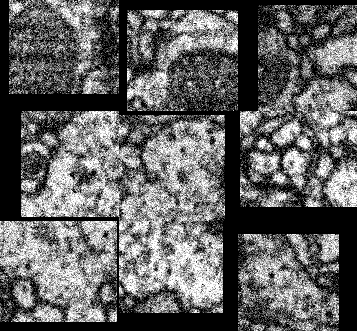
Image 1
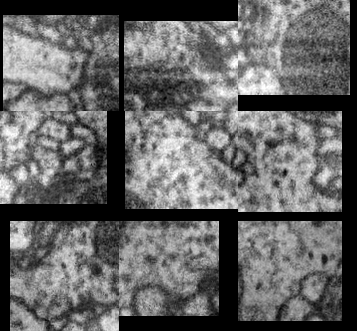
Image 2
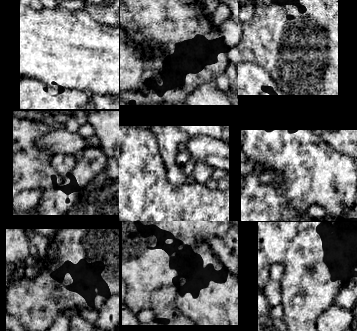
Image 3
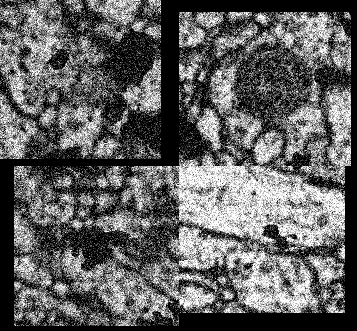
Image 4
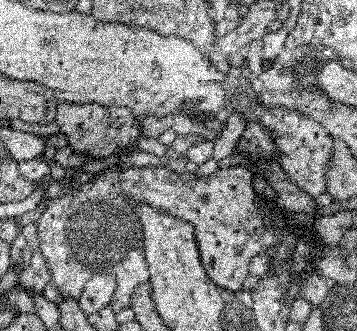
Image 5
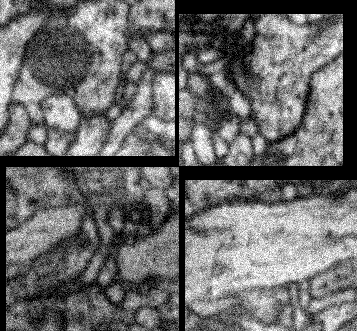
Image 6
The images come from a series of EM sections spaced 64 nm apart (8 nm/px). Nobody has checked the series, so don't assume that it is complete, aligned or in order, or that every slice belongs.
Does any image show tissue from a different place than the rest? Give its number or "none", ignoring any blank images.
none

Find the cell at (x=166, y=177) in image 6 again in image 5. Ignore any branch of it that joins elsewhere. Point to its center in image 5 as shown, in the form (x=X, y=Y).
(x=217, y=5)

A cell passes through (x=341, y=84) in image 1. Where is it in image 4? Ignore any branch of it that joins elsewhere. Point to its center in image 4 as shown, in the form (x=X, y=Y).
(x=193, y=246)

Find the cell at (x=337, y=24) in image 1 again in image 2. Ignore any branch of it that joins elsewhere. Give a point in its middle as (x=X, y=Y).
(x=23, y=22)

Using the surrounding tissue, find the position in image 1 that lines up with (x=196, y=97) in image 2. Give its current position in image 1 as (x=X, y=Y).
(x=173, y=86)

